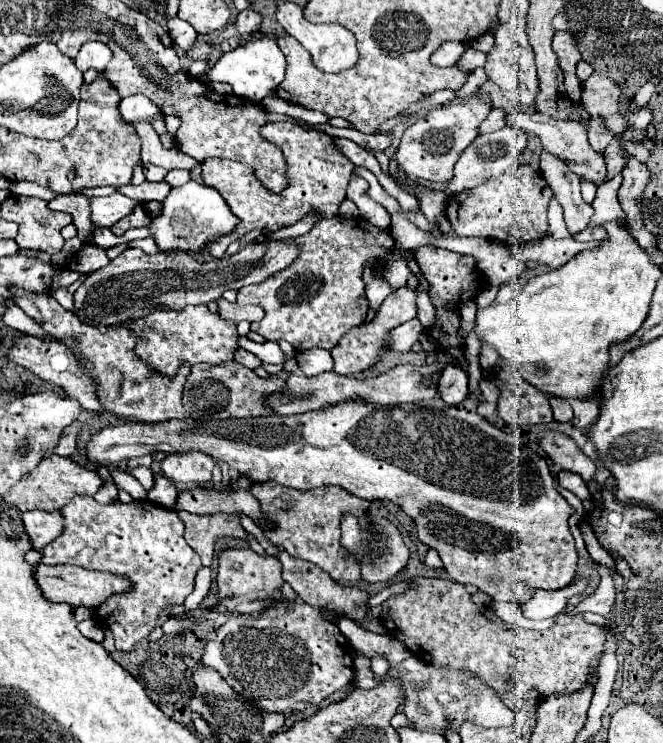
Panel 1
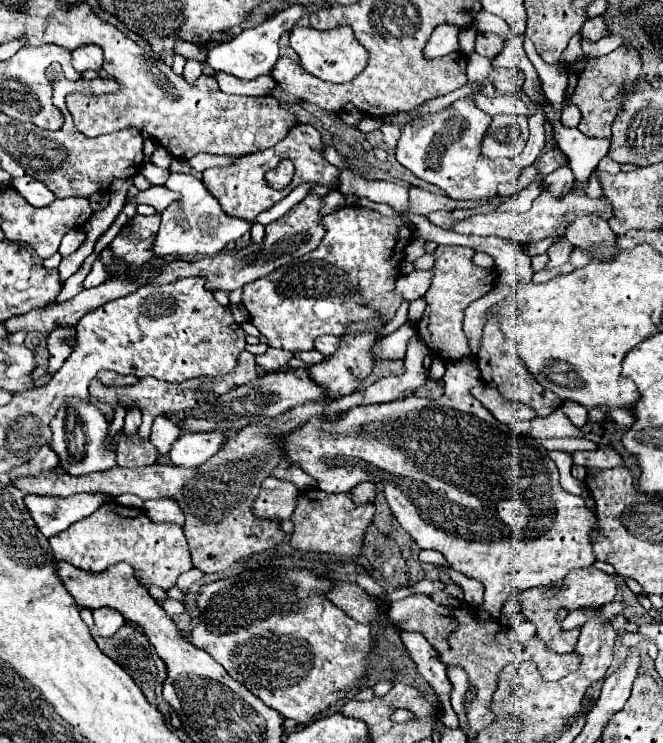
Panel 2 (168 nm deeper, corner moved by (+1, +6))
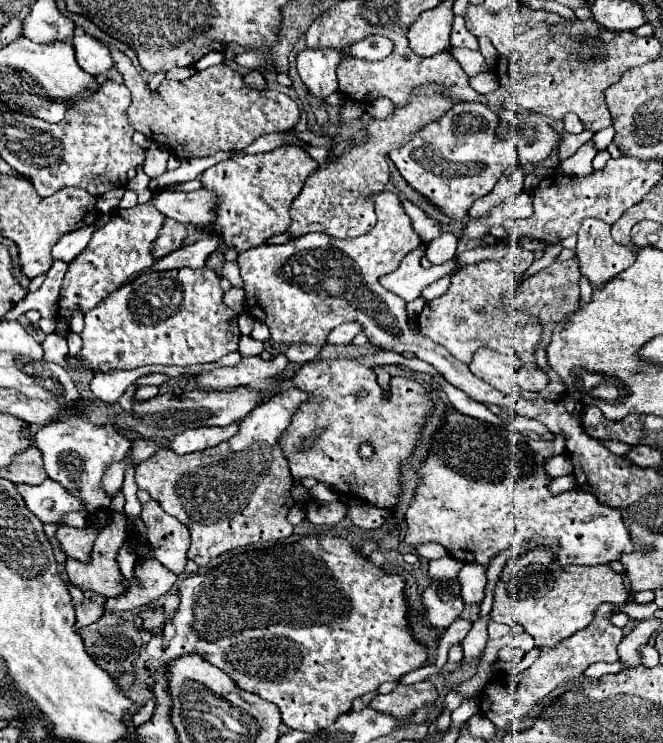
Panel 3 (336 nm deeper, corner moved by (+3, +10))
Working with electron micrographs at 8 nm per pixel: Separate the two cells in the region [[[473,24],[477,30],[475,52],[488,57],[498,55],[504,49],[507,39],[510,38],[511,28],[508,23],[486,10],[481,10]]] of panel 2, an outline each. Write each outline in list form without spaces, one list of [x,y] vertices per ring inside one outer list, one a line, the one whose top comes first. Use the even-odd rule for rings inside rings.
[[[486,10],[478,12],[473,24],[476,26],[477,32],[491,32],[502,34],[503,36],[511,34],[511,28],[504,19],[501,19],[496,15],[491,15]]]
[[[477,32],[475,52],[478,52],[479,55],[494,57],[504,49],[504,45],[506,45],[509,38],[510,35],[503,36],[491,32]]]

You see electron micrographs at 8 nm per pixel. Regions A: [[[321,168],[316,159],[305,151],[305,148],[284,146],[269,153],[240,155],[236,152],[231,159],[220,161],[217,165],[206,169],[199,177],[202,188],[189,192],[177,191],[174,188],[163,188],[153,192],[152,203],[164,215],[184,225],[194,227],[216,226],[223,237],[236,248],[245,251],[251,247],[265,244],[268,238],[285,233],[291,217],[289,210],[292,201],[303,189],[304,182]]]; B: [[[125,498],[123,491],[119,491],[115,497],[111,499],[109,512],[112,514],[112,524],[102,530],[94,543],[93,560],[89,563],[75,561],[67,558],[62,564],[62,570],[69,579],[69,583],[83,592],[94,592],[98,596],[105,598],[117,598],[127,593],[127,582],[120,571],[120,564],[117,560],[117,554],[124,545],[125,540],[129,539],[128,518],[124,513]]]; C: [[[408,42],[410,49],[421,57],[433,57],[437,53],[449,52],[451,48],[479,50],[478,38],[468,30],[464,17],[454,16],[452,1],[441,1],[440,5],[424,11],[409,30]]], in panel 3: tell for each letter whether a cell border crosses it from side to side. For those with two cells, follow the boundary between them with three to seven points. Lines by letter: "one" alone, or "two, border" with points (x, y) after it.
A: two, border (201, 188), (207, 189), (216, 196), (214, 210), (214, 223), (216, 225)
B: one
C: two, border (455, 16), (448, 38), (451, 47)

